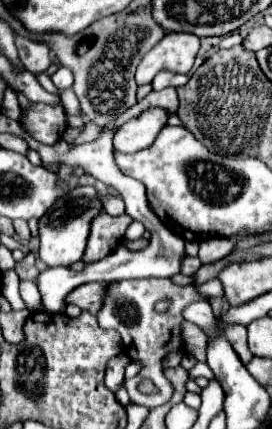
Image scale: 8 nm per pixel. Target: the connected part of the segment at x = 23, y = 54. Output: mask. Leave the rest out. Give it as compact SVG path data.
M16 37L16 47L18 47L18 55L20 61L24 63L24 67L30 73L40 73L46 71L50 67L50 49L46 43L40 41L30 41L26 37Z

